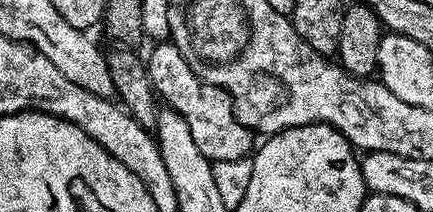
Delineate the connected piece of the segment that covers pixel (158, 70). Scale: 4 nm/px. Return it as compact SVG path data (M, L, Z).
M162 40L155 46L158 46L154 50L154 66L152 62L155 91L169 109L178 111L185 118L186 126L192 132L192 140L196 140L196 148L200 148L200 152L204 152L204 156L214 164L235 162L247 157L255 149L255 135L245 121L238 119L237 122L226 110L232 101L231 95L199 78L173 41Z

